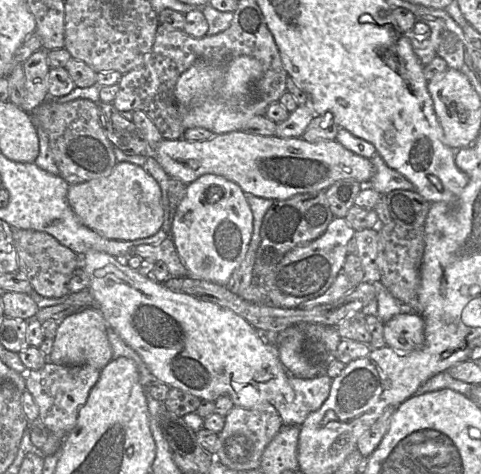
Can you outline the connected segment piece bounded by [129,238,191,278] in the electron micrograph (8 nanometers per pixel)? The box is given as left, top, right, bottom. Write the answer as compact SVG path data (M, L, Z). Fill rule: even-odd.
M166 238L158 245L139 245L129 254L134 254L140 258L162 262L172 278L191 277L184 266L171 238Z

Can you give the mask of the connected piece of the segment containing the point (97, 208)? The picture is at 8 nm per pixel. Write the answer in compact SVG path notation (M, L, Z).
M117 161L108 175L72 184L68 190L68 201L76 216L89 228L115 240L155 235L164 222L161 196L158 182L143 167L126 161Z

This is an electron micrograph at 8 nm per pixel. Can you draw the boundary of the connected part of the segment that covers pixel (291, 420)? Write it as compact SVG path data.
M288 369L285 370L295 394L294 400L290 403L274 402L273 405L284 425L301 426L305 419L326 401L333 379L327 374L312 379L301 379Z

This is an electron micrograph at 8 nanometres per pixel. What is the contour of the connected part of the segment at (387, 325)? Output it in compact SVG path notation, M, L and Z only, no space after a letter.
M417 312L395 315L384 322L385 343L399 352L418 349L425 342L424 325L421 314Z

